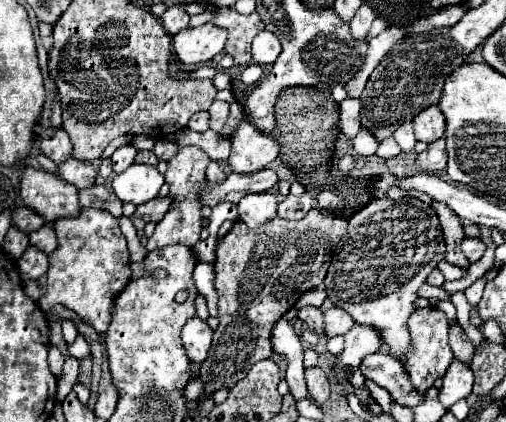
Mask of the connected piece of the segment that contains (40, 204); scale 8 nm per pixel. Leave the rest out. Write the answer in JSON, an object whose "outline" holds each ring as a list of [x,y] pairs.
{"outline":[[[31,165],[23,167],[21,173],[21,199],[29,209],[43,215],[49,223],[59,217],[77,215],[81,209],[77,189],[73,185],[55,173]]]}

